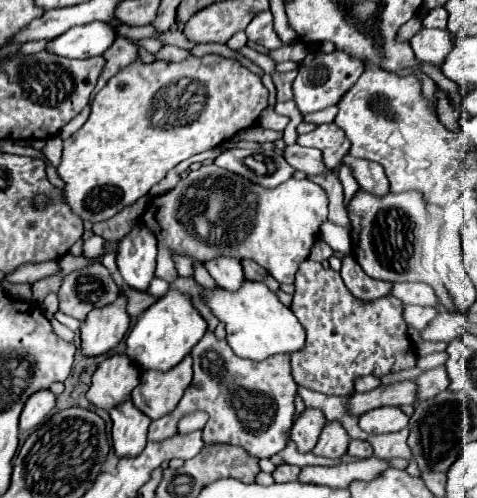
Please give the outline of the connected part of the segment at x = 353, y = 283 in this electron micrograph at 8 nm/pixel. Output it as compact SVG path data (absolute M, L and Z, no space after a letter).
M352 256L342 260L340 276L342 276L344 284L348 286L348 290L360 300L374 300L374 298L386 296L390 292L390 282L374 280L374 278L366 276L366 272L362 272L362 266L358 266L358 262Z

